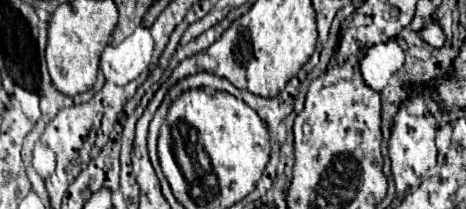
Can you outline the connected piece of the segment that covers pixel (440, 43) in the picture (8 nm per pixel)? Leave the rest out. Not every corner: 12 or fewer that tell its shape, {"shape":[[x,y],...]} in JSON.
{"shape":[[438,23],[420,31],[432,47],[444,47],[446,37]]}

